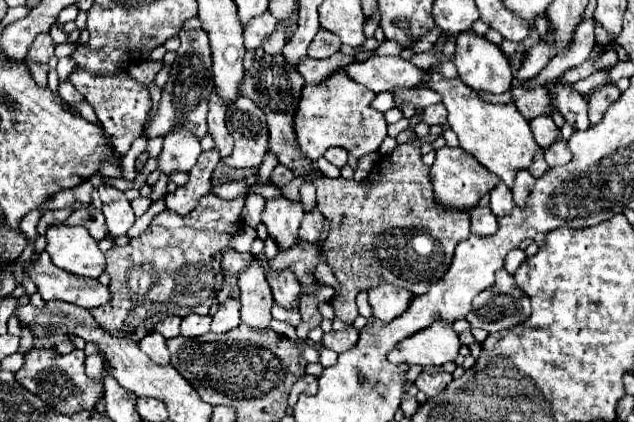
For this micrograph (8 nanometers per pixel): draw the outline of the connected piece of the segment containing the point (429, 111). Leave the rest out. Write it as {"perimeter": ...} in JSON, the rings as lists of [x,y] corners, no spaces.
{"perimeter":[[[438,103],[438,105],[430,105],[430,107],[426,107],[424,109],[424,117],[422,117],[422,121],[426,121],[428,125],[444,125],[446,123],[446,107],[442,105],[442,103]]]}

